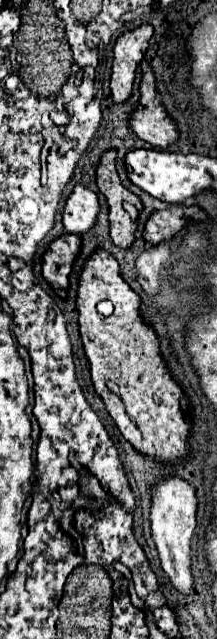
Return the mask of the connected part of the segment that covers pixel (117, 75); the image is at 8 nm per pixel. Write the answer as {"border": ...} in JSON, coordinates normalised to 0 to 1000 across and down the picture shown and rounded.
{"border":[[[673,36],[544,58],[525,74],[525,102],[516,102],[516,127],[507,127],[516,152],[535,161],[571,161],[608,152],[618,117],[645,95],[664,92],[700,52],[710,52],[700,39]]]}

